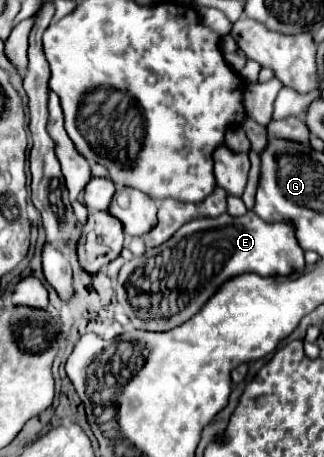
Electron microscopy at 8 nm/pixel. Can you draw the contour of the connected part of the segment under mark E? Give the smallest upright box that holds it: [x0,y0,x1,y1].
[117,212,305,332]

